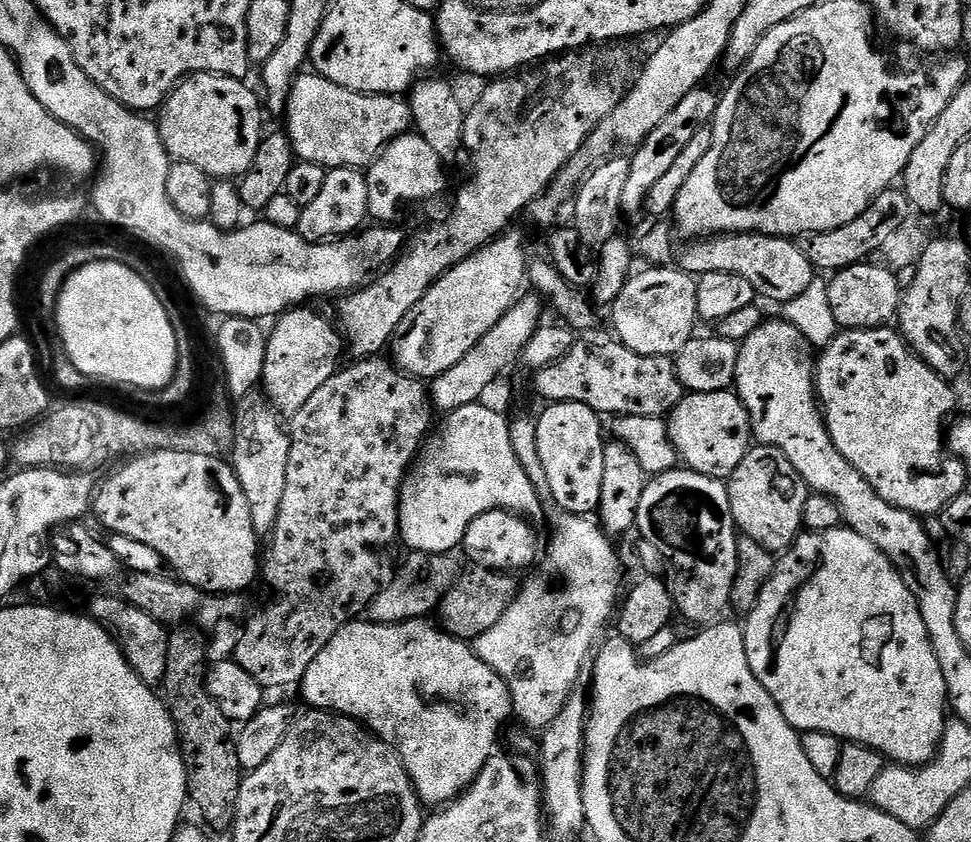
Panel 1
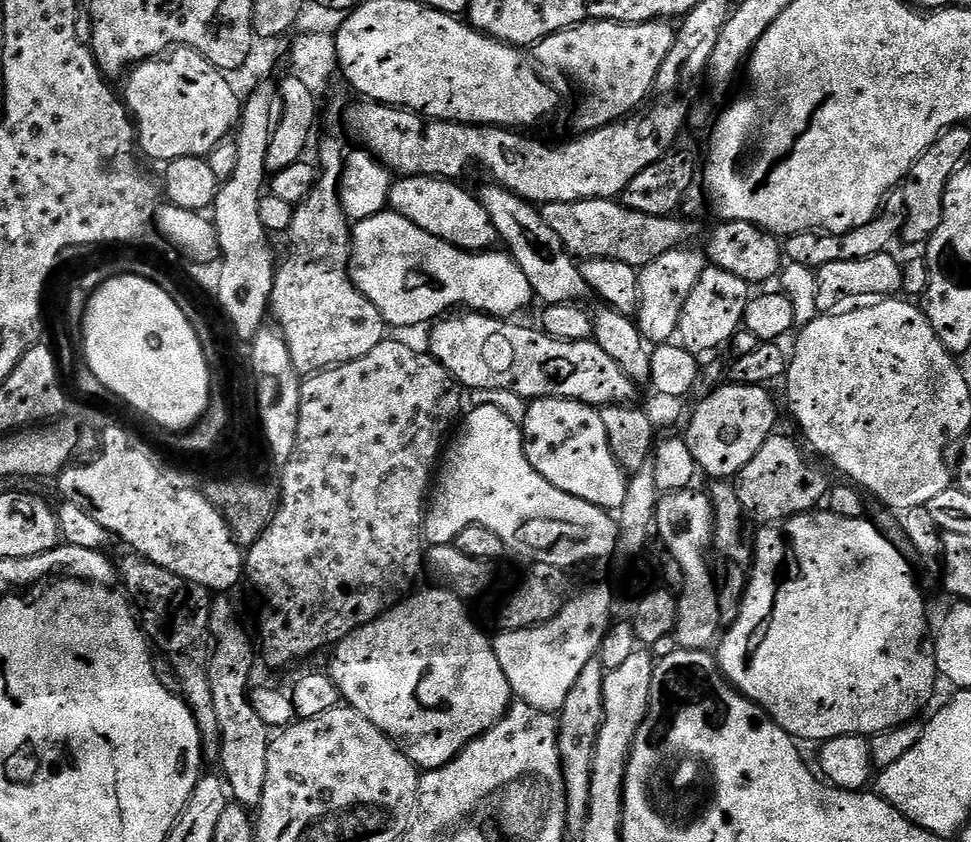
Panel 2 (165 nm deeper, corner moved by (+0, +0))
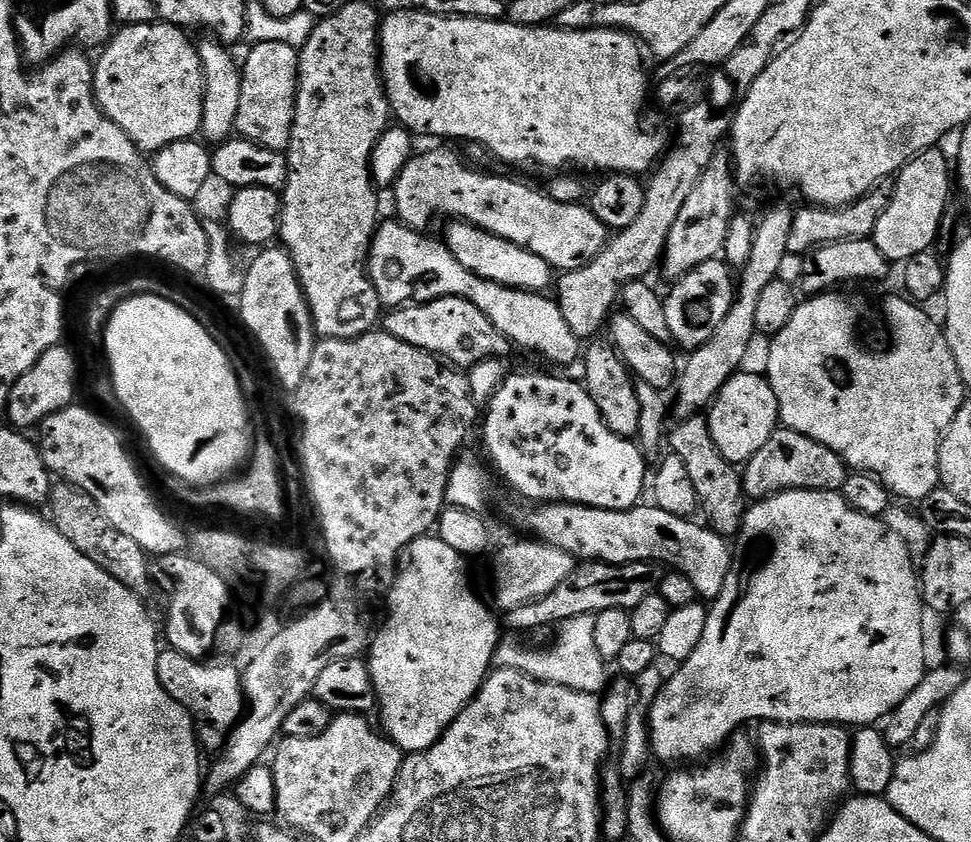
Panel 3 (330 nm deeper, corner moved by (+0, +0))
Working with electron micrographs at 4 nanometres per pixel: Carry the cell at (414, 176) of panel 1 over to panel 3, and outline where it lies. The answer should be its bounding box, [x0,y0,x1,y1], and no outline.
[442,222,554,293]

